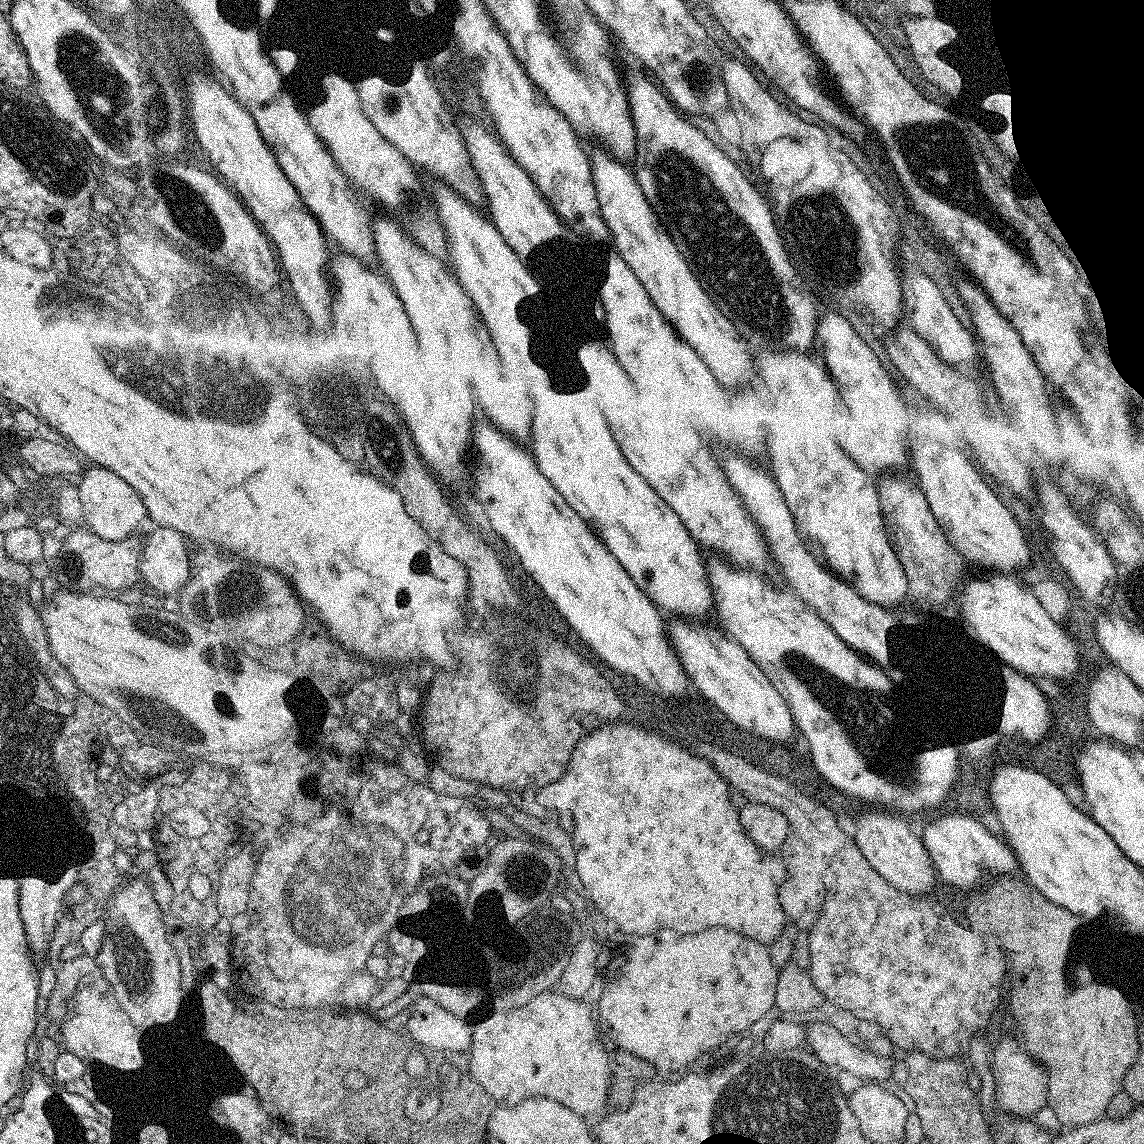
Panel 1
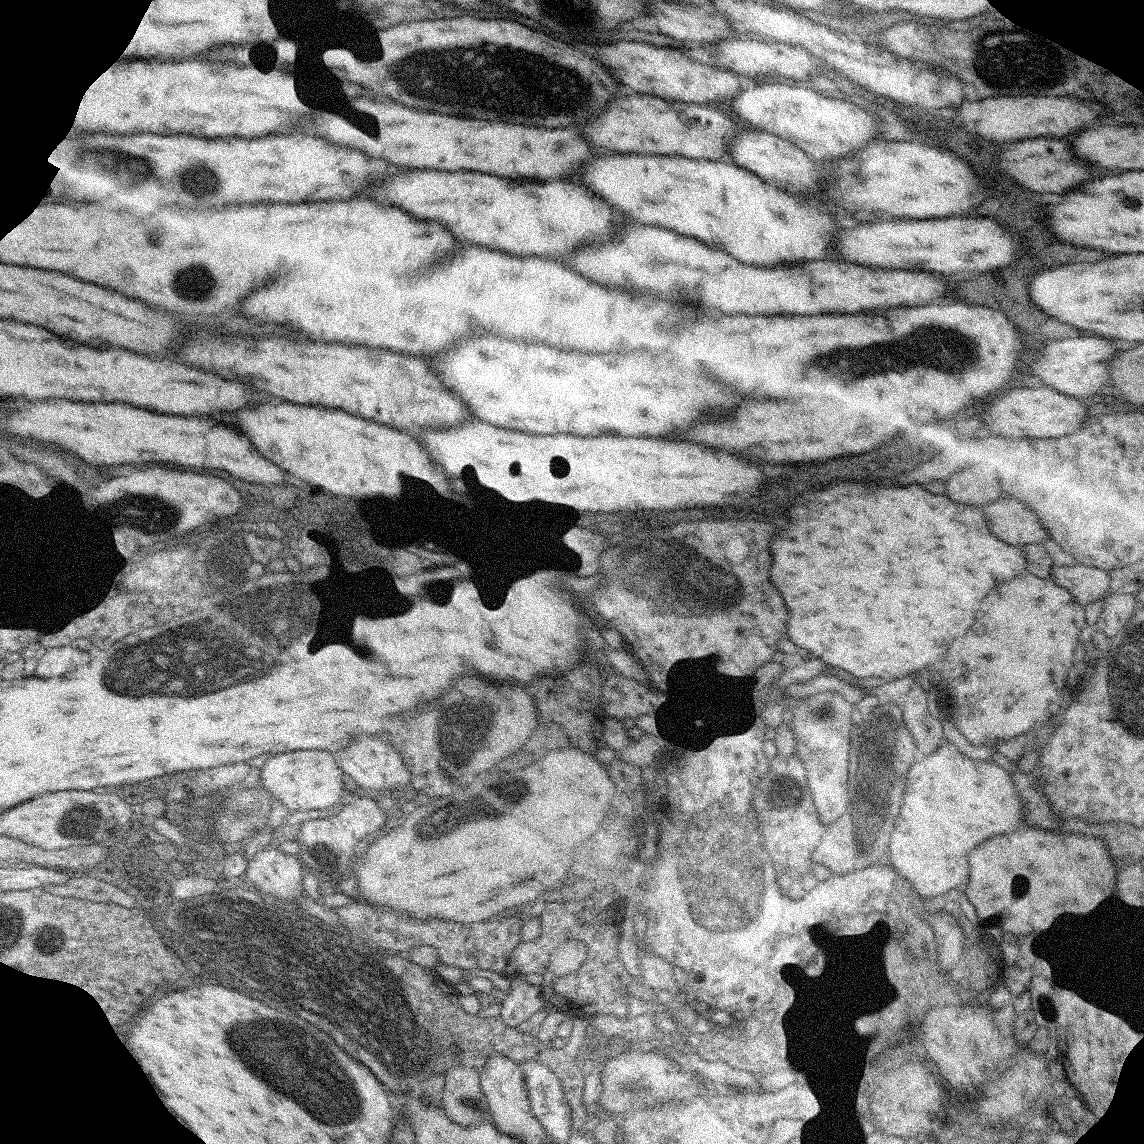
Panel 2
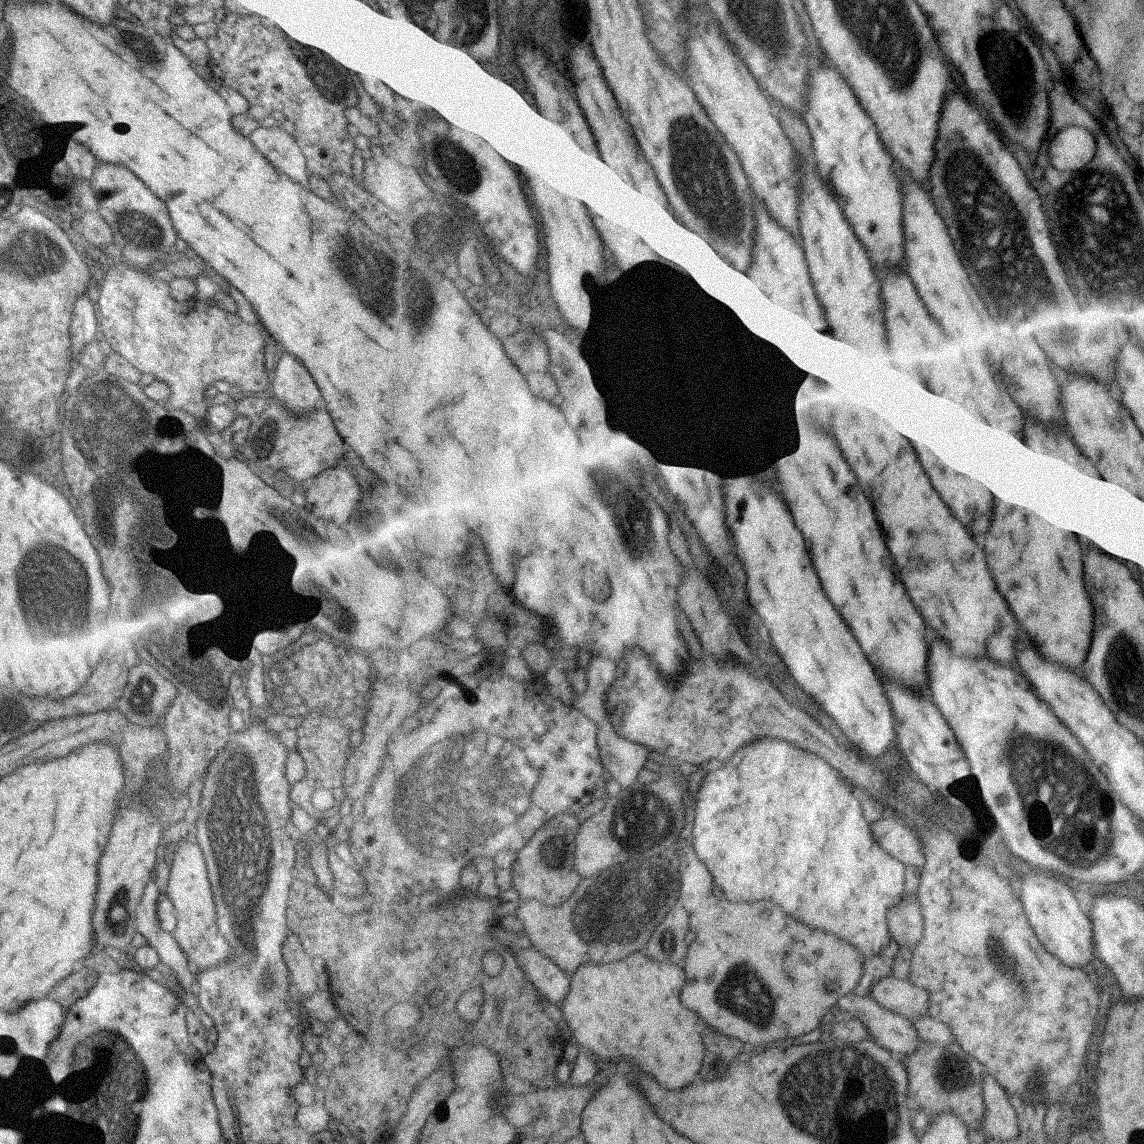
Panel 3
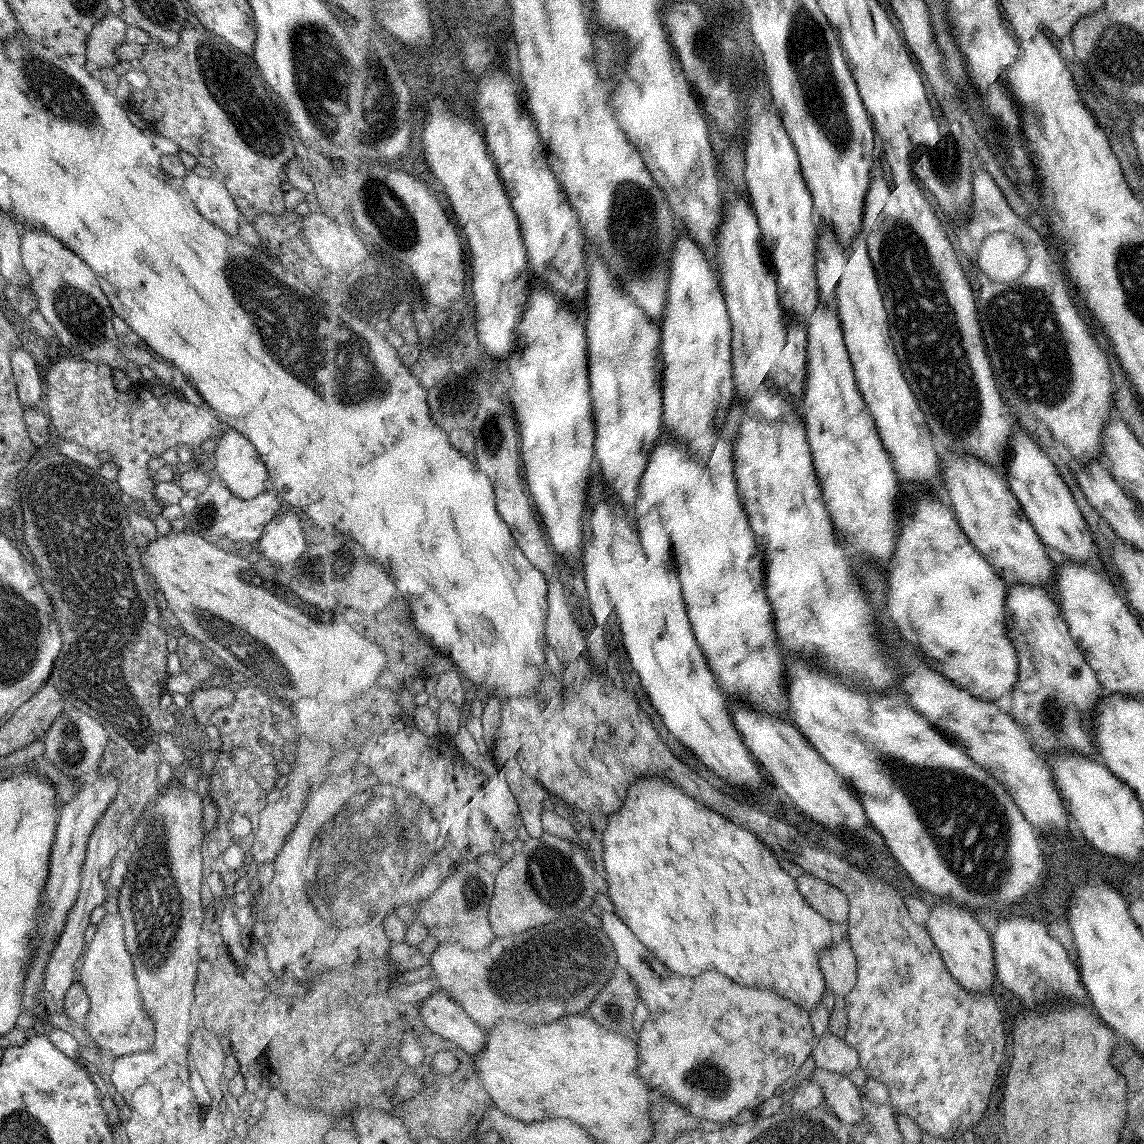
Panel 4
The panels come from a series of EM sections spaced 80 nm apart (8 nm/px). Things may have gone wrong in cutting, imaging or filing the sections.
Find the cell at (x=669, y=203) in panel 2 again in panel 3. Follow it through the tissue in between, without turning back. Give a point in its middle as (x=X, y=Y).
(x=1038, y=563)

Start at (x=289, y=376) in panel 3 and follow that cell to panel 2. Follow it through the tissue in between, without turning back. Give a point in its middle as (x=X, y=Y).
(x=306, y=780)

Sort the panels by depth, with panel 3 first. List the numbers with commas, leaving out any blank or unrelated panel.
3, 4, 1, 2

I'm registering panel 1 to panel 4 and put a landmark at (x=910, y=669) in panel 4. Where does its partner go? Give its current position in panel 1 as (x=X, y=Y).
(x=824, y=595)

